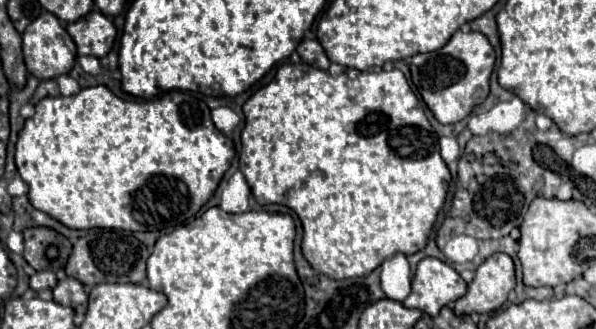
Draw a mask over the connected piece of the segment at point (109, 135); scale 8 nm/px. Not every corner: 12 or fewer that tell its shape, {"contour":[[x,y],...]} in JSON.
{"contour":[[44,98],[16,142],[68,228],[174,230],[234,156],[204,100]]}

